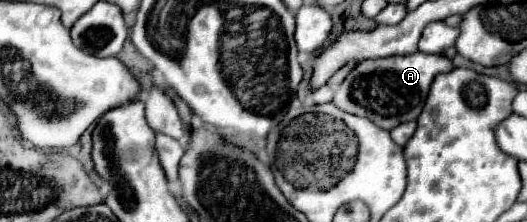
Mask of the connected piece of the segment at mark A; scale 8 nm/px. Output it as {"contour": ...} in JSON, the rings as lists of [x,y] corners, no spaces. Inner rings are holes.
{"contour":[[[423,52],[361,62],[343,80],[343,84],[339,86],[339,90],[333,98],[333,104],[345,112],[369,118],[383,130],[391,130],[403,122],[417,120],[417,116],[423,110],[425,98],[429,94],[431,82],[435,80],[437,74],[449,72],[451,68],[455,68],[455,66],[449,58],[445,58],[441,54],[433,56],[433,54],[423,54]],[[387,76],[389,76],[389,84],[387,84]]]}

